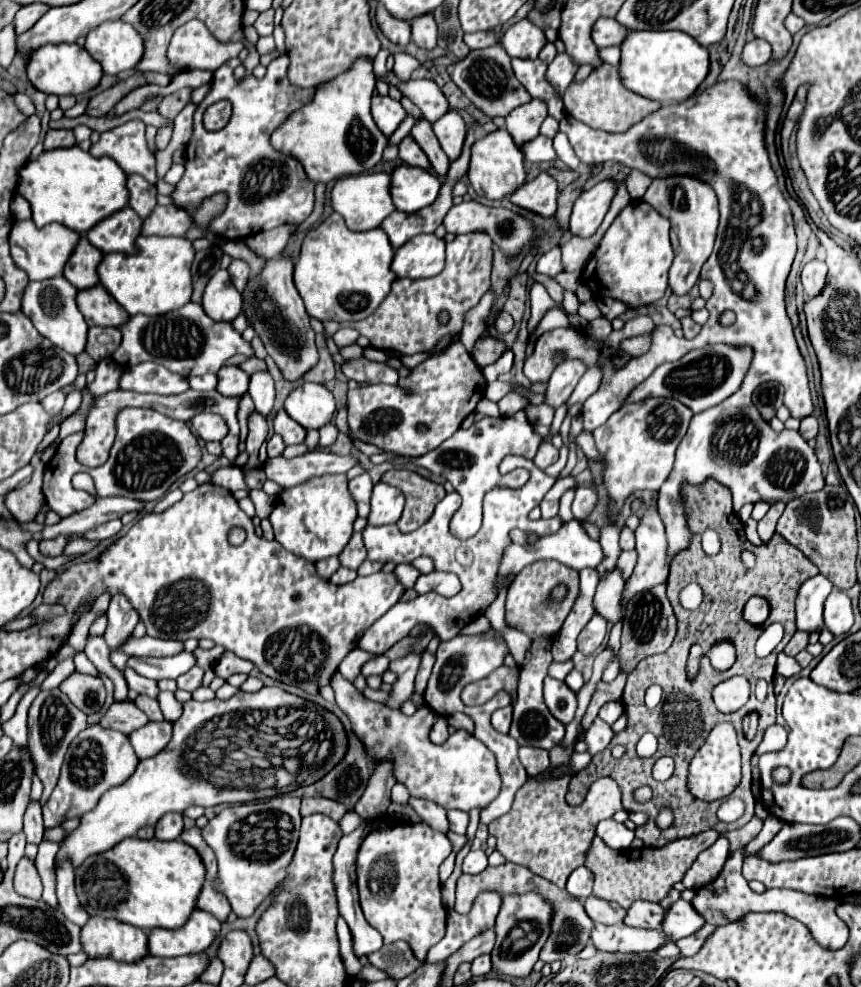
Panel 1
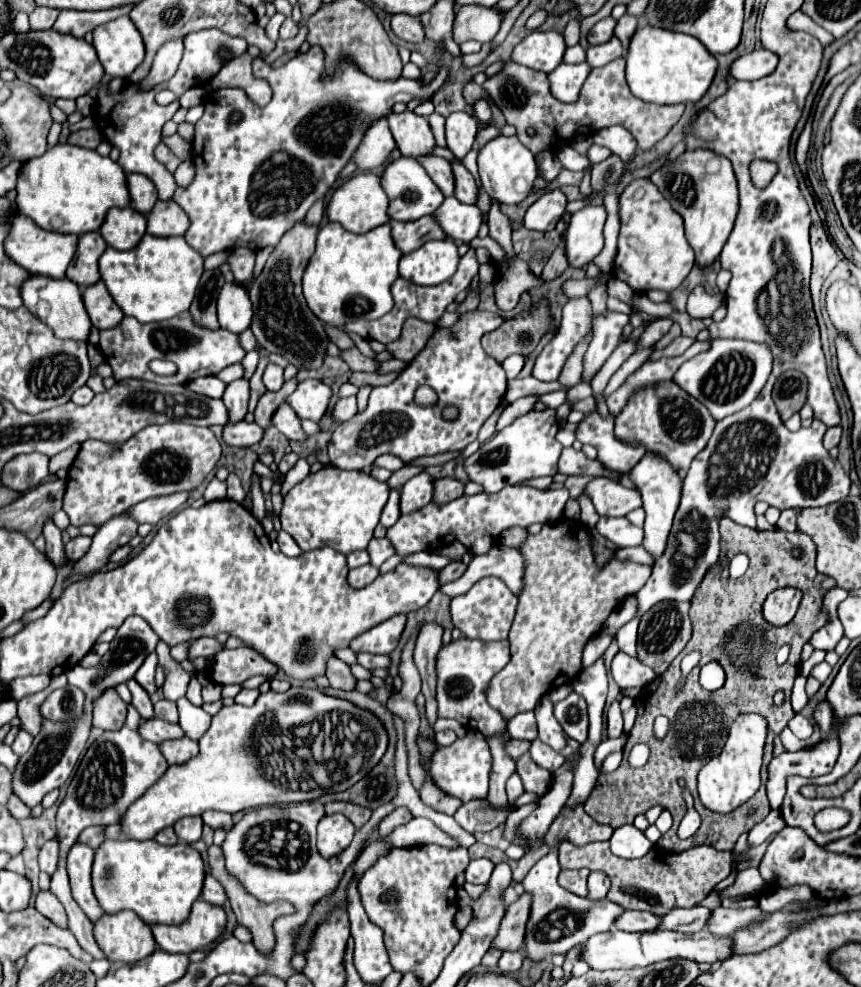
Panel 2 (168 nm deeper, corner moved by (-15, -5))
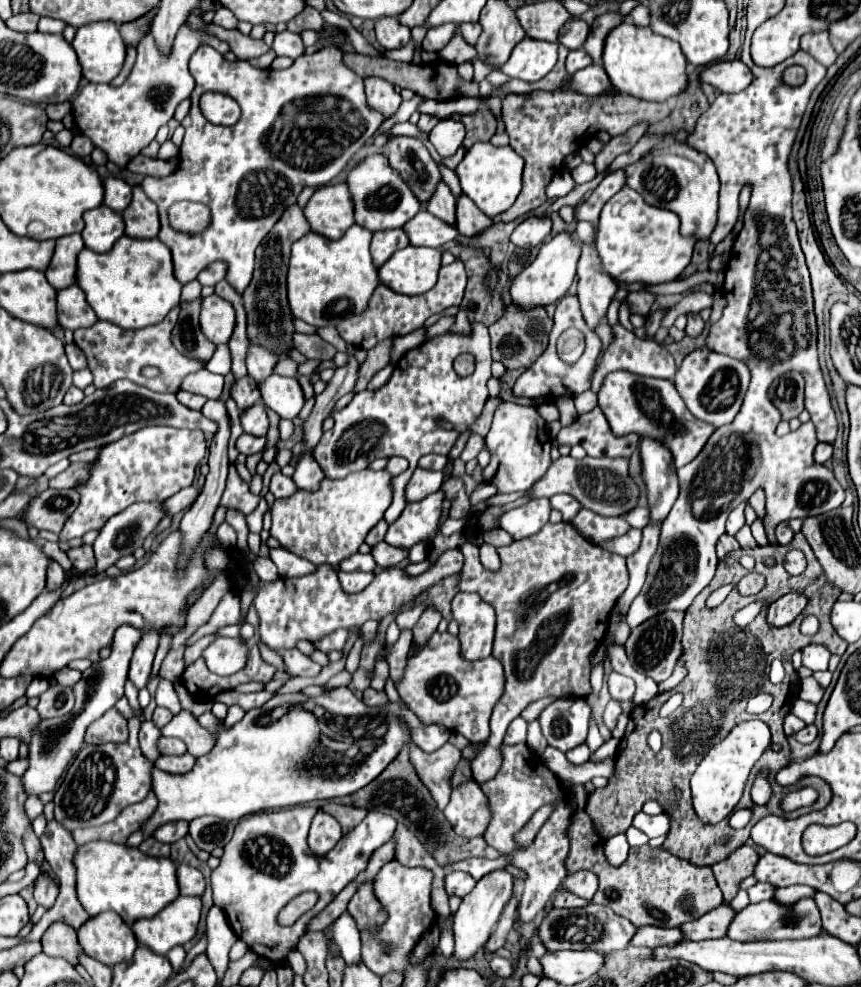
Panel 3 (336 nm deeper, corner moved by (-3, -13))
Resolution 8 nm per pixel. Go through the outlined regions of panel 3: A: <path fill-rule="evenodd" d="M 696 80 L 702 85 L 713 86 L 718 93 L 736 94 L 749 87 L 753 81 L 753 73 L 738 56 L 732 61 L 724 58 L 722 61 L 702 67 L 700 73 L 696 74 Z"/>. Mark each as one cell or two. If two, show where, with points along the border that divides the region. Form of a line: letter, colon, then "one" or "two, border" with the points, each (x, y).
A: one

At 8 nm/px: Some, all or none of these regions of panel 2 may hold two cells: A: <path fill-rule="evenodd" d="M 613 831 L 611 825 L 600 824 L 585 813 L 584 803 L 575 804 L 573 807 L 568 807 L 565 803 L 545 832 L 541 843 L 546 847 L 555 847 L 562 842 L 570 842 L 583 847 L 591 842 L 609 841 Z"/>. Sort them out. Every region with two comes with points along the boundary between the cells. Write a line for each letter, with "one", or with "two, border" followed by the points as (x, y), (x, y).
A: one

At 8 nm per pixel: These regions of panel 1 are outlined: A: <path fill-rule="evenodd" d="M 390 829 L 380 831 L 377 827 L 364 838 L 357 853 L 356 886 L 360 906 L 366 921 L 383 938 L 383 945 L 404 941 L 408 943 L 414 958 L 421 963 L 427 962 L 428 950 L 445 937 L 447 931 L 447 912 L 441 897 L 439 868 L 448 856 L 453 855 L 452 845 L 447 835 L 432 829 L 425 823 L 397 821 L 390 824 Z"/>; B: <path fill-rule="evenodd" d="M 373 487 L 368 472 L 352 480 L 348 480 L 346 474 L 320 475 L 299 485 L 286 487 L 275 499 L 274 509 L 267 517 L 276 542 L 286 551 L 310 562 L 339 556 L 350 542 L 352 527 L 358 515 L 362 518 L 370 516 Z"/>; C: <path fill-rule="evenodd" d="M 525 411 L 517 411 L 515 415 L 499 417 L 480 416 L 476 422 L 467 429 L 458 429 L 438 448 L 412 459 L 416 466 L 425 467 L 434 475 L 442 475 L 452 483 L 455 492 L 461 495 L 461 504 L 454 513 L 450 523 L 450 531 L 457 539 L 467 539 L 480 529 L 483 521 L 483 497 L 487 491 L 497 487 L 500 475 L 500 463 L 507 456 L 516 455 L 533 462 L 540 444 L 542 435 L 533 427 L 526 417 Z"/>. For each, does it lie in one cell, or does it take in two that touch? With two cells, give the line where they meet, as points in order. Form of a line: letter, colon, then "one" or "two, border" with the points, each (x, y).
A: one
B: two, border (349, 480), (348, 489), (355, 501), (358, 514)
C: one

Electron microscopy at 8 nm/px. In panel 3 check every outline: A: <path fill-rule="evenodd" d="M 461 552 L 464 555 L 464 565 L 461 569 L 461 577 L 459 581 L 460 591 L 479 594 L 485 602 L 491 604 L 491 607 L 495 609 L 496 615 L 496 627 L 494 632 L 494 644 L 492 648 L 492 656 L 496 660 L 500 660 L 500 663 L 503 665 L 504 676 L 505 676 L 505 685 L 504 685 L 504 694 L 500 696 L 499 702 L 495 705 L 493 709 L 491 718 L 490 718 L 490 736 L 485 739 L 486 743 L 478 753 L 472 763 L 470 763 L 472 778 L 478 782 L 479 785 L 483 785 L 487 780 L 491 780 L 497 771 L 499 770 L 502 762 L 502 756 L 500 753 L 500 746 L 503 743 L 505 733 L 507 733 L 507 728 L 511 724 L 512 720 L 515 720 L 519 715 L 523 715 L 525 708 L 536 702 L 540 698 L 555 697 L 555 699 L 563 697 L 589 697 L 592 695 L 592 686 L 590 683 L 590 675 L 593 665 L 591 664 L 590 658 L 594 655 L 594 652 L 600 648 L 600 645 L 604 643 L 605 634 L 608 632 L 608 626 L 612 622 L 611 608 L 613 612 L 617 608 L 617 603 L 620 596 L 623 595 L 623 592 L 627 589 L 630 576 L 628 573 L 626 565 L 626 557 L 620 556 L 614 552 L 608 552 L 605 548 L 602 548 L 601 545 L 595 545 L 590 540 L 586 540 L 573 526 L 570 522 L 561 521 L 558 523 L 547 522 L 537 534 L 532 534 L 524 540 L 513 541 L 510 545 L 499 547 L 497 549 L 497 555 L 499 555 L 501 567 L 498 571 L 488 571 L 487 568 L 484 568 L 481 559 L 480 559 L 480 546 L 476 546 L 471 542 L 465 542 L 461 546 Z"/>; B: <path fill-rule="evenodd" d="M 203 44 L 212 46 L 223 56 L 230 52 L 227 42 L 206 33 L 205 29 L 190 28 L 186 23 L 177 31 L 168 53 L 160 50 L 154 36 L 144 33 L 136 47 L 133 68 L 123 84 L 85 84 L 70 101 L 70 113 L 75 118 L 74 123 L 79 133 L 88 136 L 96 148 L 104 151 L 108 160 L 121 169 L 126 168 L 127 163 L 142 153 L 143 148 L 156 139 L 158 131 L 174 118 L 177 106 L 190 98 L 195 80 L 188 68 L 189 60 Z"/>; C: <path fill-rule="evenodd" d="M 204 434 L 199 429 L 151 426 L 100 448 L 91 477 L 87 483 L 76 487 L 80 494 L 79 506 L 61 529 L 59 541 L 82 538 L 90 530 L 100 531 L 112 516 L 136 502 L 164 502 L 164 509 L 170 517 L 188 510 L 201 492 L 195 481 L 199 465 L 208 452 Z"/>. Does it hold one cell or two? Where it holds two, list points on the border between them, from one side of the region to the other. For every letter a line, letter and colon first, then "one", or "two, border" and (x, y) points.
A: one
B: one
C: two, border (194, 484), (183, 487), (163, 501)

